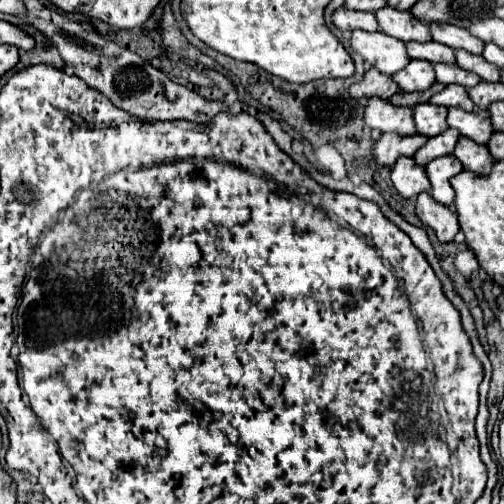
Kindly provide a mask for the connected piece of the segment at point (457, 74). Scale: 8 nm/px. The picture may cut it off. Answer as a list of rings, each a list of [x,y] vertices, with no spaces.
[[[435,64],[435,72],[437,72],[437,80],[441,80],[443,84],[461,84],[465,88],[471,88],[481,82],[477,74],[471,74],[459,68],[457,64]]]

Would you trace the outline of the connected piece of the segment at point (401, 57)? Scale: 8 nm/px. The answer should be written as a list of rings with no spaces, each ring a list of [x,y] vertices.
[[[355,30],[351,36],[351,46],[383,74],[395,74],[411,60],[407,56],[405,42],[401,42],[399,38],[387,36],[385,32],[371,34],[363,30]]]

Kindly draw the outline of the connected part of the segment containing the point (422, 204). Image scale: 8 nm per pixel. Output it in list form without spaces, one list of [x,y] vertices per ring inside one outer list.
[[[427,192],[419,194],[415,212],[425,226],[431,226],[437,232],[437,238],[441,242],[451,242],[453,236],[459,232],[457,214],[443,204],[435,204],[435,200],[431,200],[431,194]]]

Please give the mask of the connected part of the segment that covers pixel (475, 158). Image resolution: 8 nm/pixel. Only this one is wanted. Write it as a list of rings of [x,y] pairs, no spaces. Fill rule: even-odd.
[[[461,138],[457,142],[453,154],[461,160],[461,164],[463,164],[465,170],[471,170],[471,172],[475,172],[479,176],[489,174],[491,168],[493,168],[493,164],[495,164],[495,160],[489,154],[489,150],[483,144],[475,144],[471,138]],[[485,160],[487,160],[487,164],[485,164]]]

